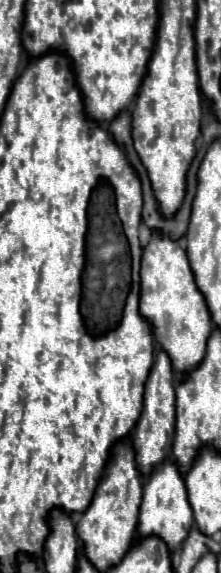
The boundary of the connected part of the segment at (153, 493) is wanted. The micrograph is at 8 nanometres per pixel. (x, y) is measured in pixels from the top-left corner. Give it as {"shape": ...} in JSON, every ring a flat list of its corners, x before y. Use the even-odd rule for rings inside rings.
{"shape":[[164,462,150,474,150,480,146,480,144,484,136,536,160,536,168,544,170,554,174,554,180,548,180,544,188,538,188,528,192,528,192,524,194,524,194,518,186,498,184,478,178,472,174,462]]}

